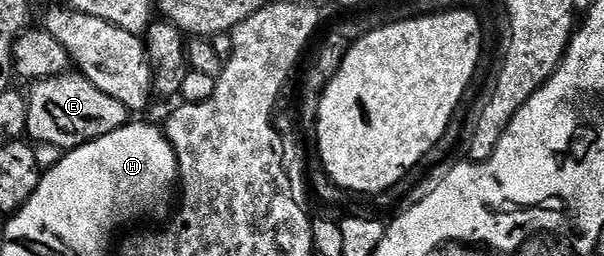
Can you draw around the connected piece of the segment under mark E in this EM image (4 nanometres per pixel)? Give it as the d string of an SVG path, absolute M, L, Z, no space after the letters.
M80 73L38 79L27 91L27 125L25 130L34 144L46 143L62 149L82 147L84 143L107 137L115 129L130 122L131 112L115 97L107 97L103 89L95 89Z

